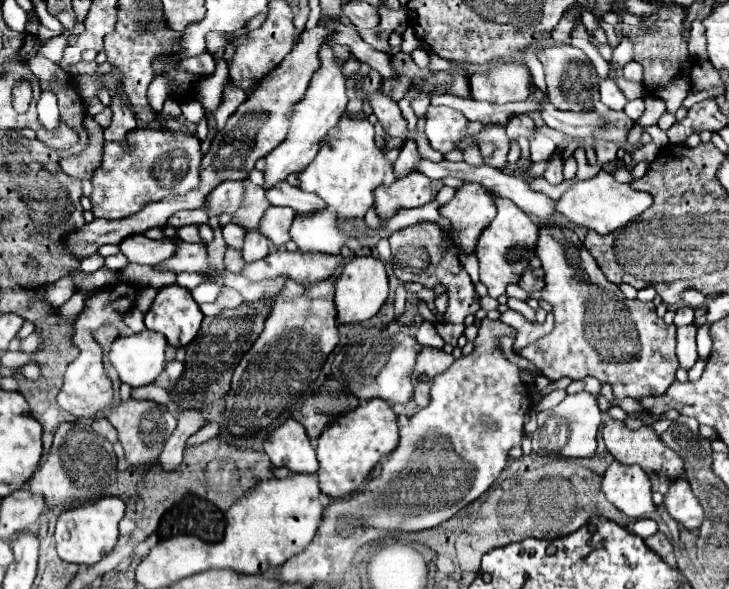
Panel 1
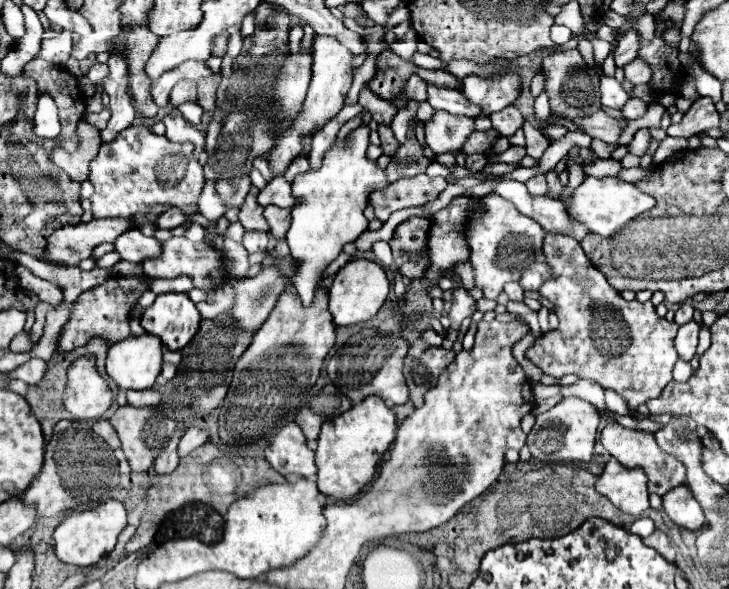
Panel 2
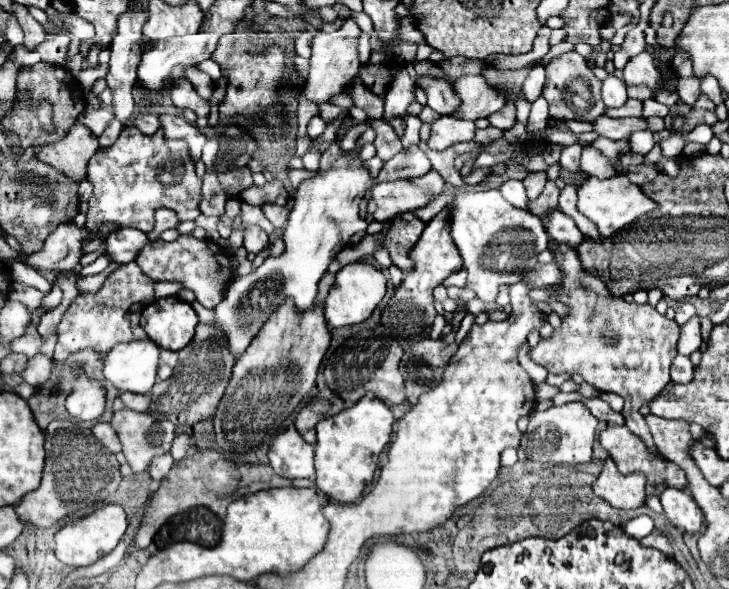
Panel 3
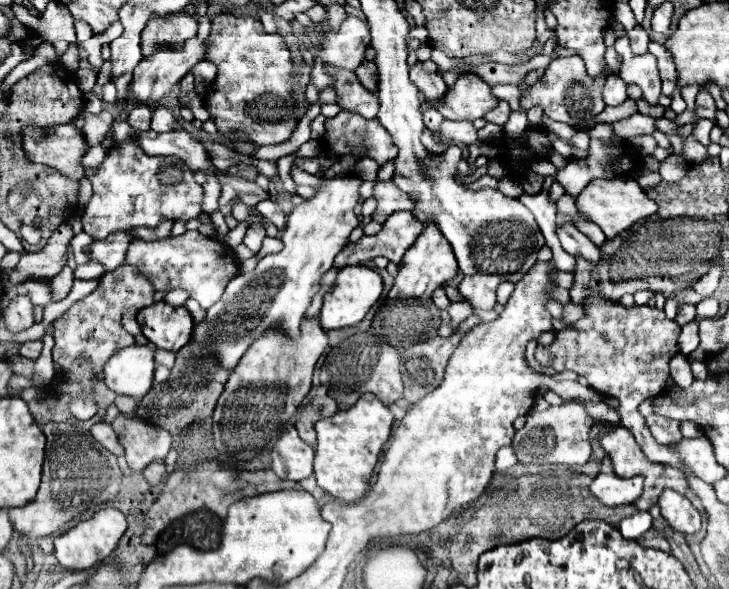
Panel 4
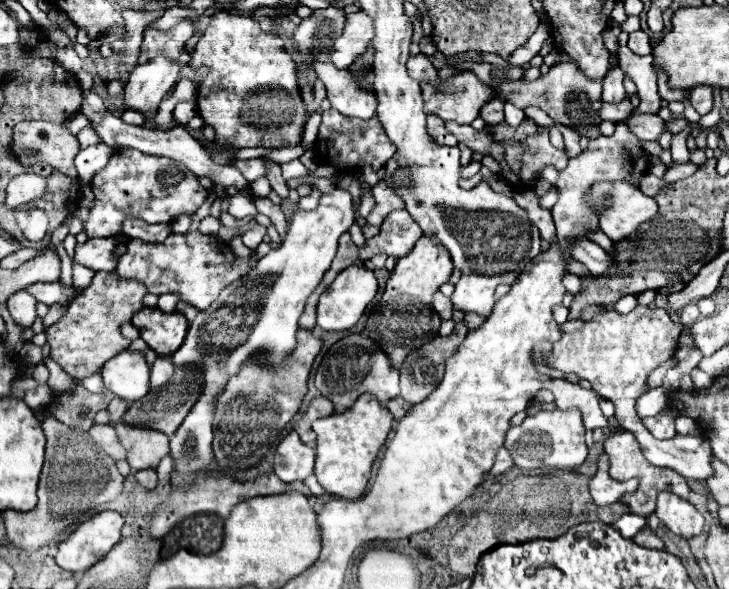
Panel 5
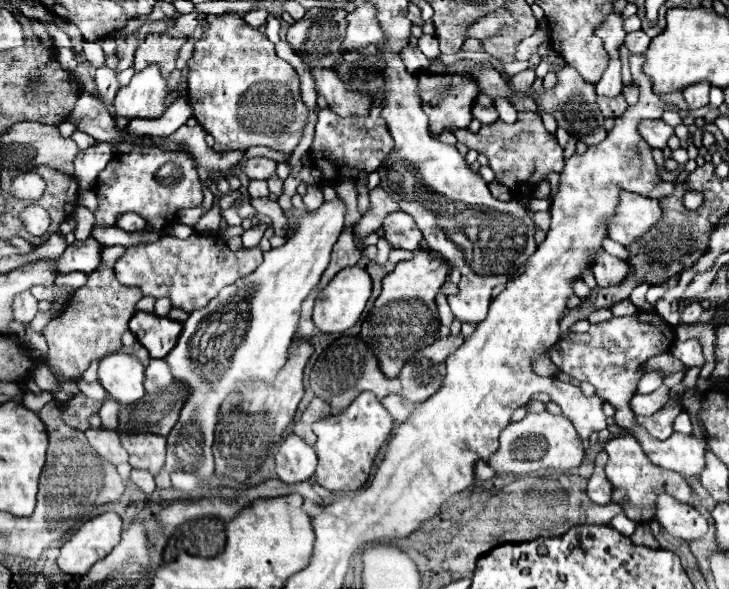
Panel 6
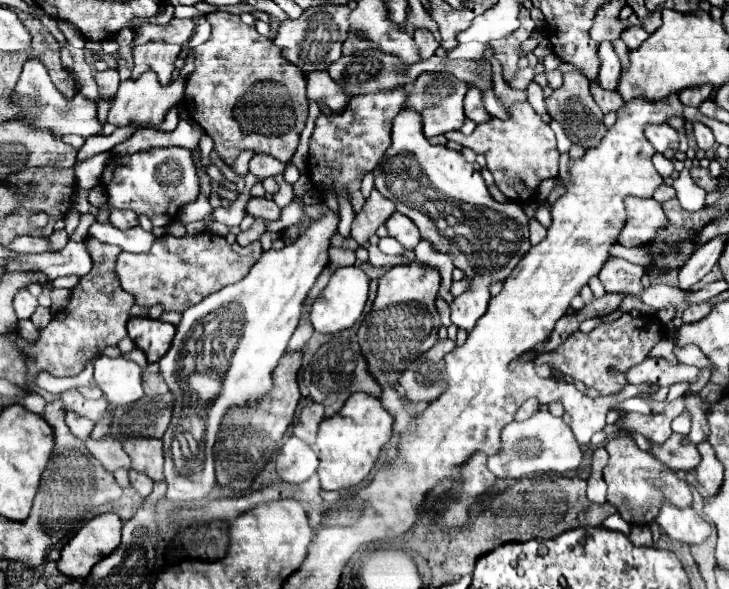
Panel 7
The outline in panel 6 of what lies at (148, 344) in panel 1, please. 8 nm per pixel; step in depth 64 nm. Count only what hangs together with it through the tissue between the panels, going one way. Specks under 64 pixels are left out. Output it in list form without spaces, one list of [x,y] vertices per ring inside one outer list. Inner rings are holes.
[[[116,352],[102,358],[98,376],[106,392],[120,404],[132,404],[144,396],[144,366],[132,354]]]

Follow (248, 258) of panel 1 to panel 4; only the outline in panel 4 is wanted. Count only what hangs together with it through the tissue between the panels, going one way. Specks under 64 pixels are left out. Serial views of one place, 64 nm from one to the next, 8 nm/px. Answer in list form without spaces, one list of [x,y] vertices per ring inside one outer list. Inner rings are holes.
[[[250,224],[250,226],[248,226],[248,232],[246,232],[246,236],[244,236],[244,244],[256,254],[256,252],[260,250],[264,238],[266,238],[264,226],[262,226],[262,224]]]

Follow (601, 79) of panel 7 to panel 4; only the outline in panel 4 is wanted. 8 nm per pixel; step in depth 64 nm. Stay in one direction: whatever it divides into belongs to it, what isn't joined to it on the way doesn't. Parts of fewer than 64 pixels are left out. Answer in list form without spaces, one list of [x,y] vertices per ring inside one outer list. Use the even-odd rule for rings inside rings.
[[[610,74],[610,76],[606,78],[602,96],[604,96],[606,106],[620,106],[620,104],[628,98],[628,96],[626,96],[626,82],[624,82],[620,76]]]

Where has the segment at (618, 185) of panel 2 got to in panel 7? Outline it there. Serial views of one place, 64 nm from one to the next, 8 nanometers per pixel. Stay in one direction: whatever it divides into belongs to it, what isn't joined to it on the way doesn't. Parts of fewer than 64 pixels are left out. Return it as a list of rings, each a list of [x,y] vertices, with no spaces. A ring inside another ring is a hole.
[[[628,196],[628,200],[624,200],[624,206],[626,222],[618,238],[622,246],[644,246],[656,236],[658,230],[666,228],[668,224],[662,206],[654,198],[644,200]]]

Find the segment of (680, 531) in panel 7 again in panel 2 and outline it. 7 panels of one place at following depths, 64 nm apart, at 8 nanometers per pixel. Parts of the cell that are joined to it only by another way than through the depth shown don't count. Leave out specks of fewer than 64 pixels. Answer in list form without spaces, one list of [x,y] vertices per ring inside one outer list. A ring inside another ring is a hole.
[[[688,486],[672,488],[668,494],[664,494],[664,510],[672,518],[674,524],[686,530],[700,530],[704,526],[704,512]]]

